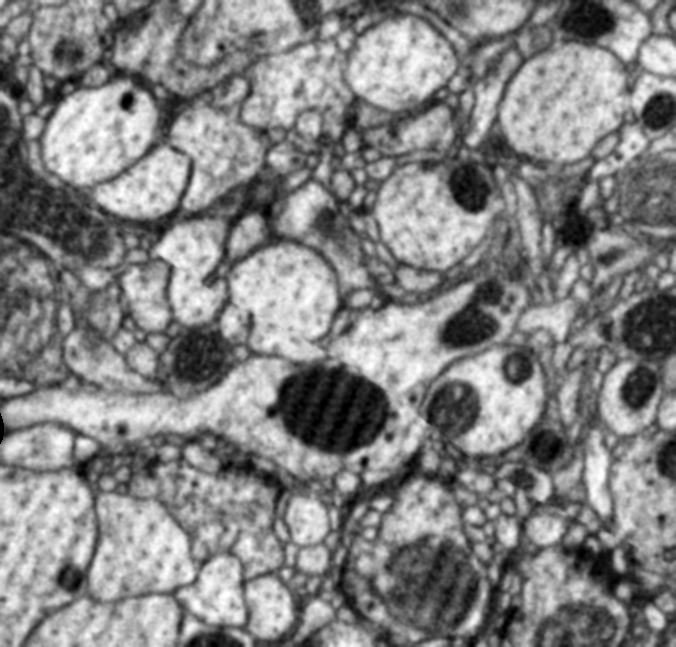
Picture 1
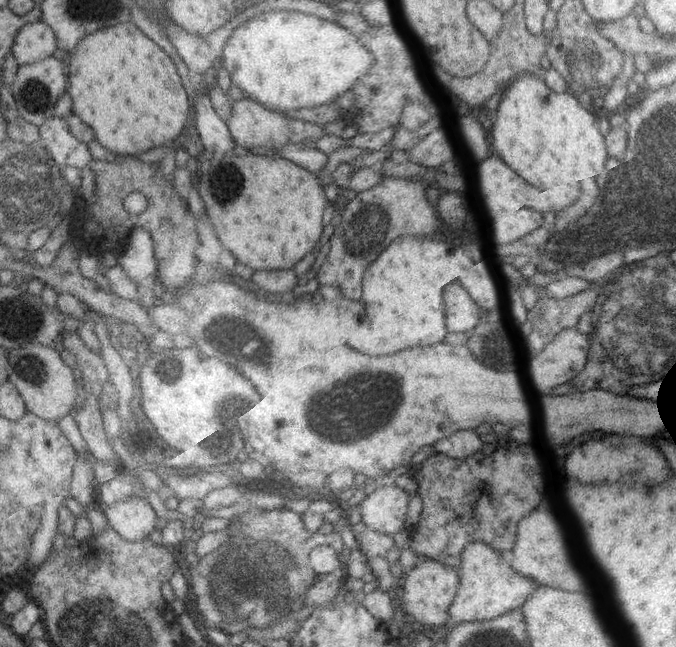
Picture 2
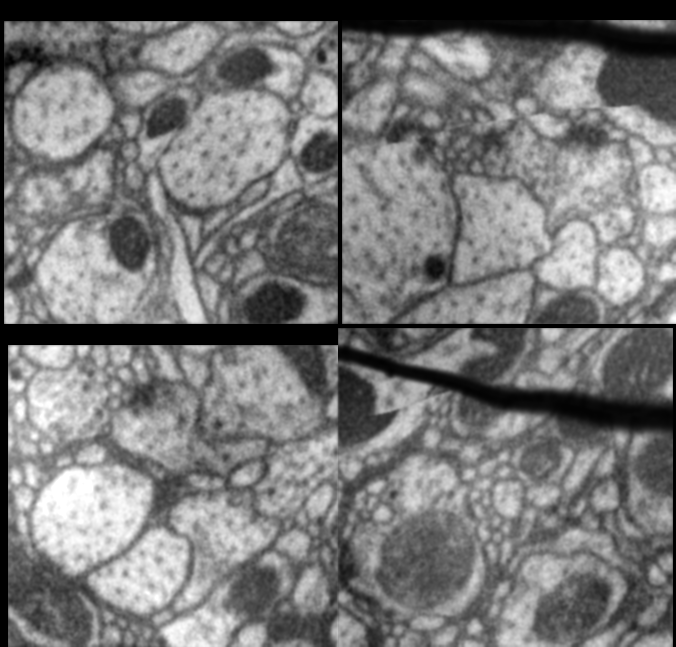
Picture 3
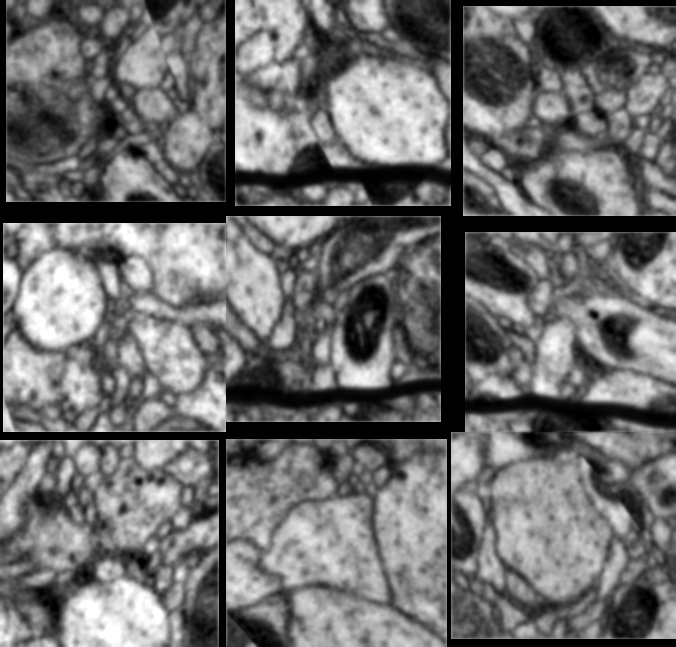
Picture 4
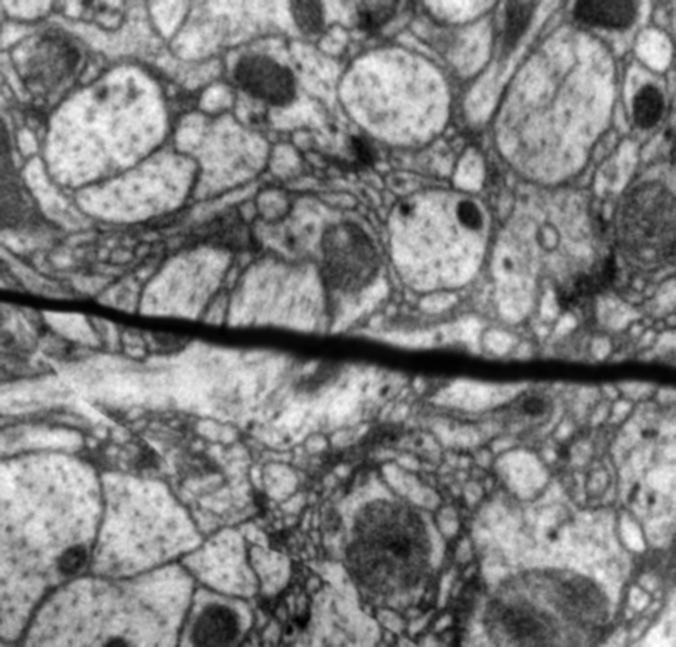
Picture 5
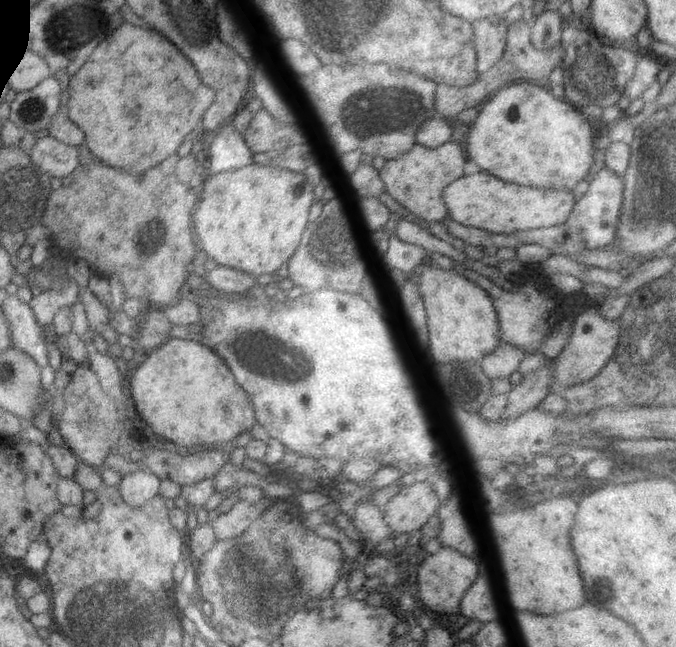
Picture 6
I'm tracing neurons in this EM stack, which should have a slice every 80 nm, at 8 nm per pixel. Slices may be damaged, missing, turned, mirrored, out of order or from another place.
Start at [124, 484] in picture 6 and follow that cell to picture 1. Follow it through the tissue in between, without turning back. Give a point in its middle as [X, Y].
[545, 531]

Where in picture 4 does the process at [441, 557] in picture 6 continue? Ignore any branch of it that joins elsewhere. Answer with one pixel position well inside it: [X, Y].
[188, 138]

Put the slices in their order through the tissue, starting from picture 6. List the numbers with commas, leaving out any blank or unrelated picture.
6, 5, 2, 1, 3, 4

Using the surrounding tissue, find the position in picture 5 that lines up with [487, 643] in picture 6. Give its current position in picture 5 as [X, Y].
[238, 620]

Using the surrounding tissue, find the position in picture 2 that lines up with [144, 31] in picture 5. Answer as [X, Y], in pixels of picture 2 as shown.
[508, 41]

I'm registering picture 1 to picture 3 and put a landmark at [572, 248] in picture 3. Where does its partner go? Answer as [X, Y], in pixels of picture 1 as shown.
[219, 581]

